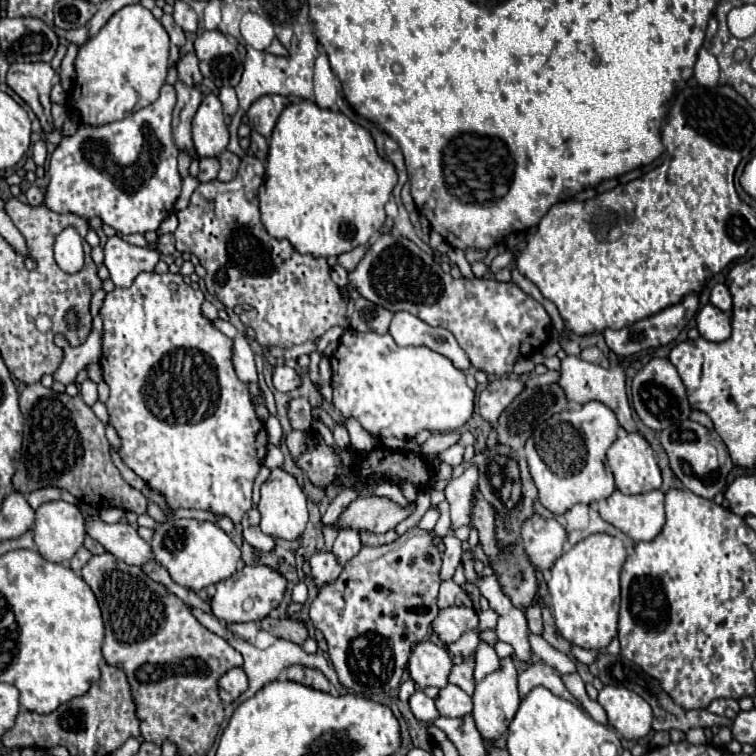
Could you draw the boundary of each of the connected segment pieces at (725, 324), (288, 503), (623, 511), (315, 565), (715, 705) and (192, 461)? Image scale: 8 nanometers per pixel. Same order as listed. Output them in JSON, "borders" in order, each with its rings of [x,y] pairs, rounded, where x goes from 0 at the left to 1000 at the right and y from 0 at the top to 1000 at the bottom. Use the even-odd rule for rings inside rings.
{"borders":[[[[935,401],[922,414],[922,435],[930,448],[951,454],[967,443],[967,419],[959,411],[951,411],[940,401]]],[[[358,620],[356,634],[345,644],[345,660],[343,660],[340,673],[345,679],[345,692],[343,692],[345,702],[364,710],[364,713],[388,716],[403,702],[403,694],[406,694],[406,660],[403,660],[403,652],[393,642],[390,631],[385,631],[374,620]]],[[[813,647],[790,668],[795,687],[821,700],[837,716],[861,716],[880,694],[877,649],[824,655]]],[[[438,729],[433,731],[419,731],[419,737],[409,739],[411,747],[411,763],[417,769],[419,782],[425,782],[430,774],[443,771],[443,766],[451,758],[448,745],[443,745],[443,734],[438,734]]],[[[946,925],[935,940],[946,943],[946,946],[956,946],[956,948],[964,948],[964,951],[972,951],[972,946],[980,940],[978,938],[978,930],[972,925]]],[[[202,358],[187,361],[176,372],[173,380],[168,380],[168,382],[152,380],[147,388],[142,388],[142,393],[136,398],[136,470],[131,478],[134,488],[136,488],[136,504],[147,512],[147,525],[139,536],[144,541],[144,557],[160,581],[157,604],[163,607],[163,612],[173,623],[179,623],[194,639],[197,647],[216,655],[226,673],[271,673],[284,681],[298,681],[311,694],[316,694],[321,681],[335,671],[332,647],[335,647],[337,628],[343,626],[343,618],[345,618],[348,604],[353,599],[353,570],[351,570],[351,562],[337,549],[327,507],[316,504],[311,496],[311,488],[306,480],[306,448],[300,443],[295,443],[290,435],[284,435],[284,430],[276,427],[276,422],[269,419],[266,403],[269,403],[269,385],[247,377],[237,361],[234,364],[229,364],[229,361],[210,364]],[[226,374],[234,377],[231,385],[224,380]]]]}

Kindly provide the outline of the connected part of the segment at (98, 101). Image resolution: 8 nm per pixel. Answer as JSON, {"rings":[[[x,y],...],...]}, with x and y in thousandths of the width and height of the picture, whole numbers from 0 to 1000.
{"rings":[[[168,7],[155,15],[136,38],[115,57],[104,60],[99,75],[99,118],[91,123],[91,142],[104,152],[104,163],[134,168],[168,155],[181,134],[194,128],[200,139],[218,110],[224,81],[224,46],[189,7]]]}

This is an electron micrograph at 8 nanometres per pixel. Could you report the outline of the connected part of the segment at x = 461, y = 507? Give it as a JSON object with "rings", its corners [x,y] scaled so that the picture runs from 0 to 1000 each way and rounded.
{"rings":[[[620,618],[610,631],[599,634],[591,647],[591,665],[597,671],[597,697],[604,700],[610,694],[620,694],[623,687],[623,665],[626,665],[626,652],[631,647],[631,623],[628,618]]]}

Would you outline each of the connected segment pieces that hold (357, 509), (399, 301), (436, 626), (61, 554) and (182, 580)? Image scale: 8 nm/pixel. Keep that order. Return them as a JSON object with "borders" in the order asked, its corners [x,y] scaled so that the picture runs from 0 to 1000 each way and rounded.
{"borders":[[[[475,657],[467,665],[462,665],[462,671],[448,681],[448,687],[440,694],[443,700],[483,700],[504,708],[520,700],[528,689],[533,689],[546,673],[549,665],[530,673],[507,657]]],[[[507,308],[483,335],[478,348],[467,361],[462,361],[464,380],[472,380],[472,385],[488,396],[491,401],[525,414],[525,411],[541,411],[544,417],[554,419],[557,425],[594,435],[604,454],[612,459],[618,472],[623,475],[623,483],[634,491],[642,491],[644,496],[671,496],[679,491],[679,483],[684,475],[702,472],[713,462],[721,459],[729,448],[729,419],[721,411],[721,406],[708,398],[702,390],[697,390],[689,380],[684,380],[679,372],[657,372],[657,369],[639,369],[639,366],[610,366],[599,369],[594,361],[583,356],[583,351],[557,332],[546,319],[538,313],[522,313],[517,308]]],[[[597,803],[581,808],[573,821],[573,835],[583,843],[586,851],[599,851],[610,843],[610,837],[620,832],[631,832],[631,811],[620,803]]],[[[65,663],[49,673],[46,721],[67,745],[91,742],[112,713],[112,687],[102,668]]],[[[226,687],[210,694],[200,713],[200,729],[202,739],[224,755],[231,771],[258,784],[311,761],[319,739],[316,724],[298,702],[292,702],[287,694],[276,689],[261,689],[261,687]]]]}

